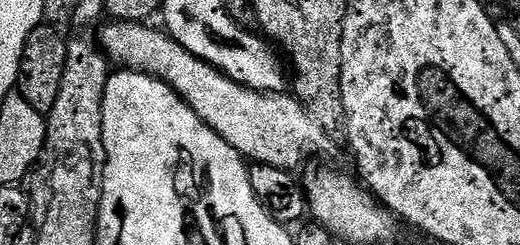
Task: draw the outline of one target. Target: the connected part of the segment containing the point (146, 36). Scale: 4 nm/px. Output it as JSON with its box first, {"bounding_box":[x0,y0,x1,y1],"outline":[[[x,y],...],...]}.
{"bounding_box":[99,22,330,172],"outline":[[[106,22],[100,28],[99,46],[114,64],[130,71],[142,71],[144,75],[154,75],[175,89],[182,101],[246,160],[296,172],[305,155],[328,149],[330,132],[324,131],[319,121],[315,121],[292,94],[266,93],[244,87],[224,75],[218,67],[187,53],[168,31],[156,31],[149,26],[153,25]]]}

